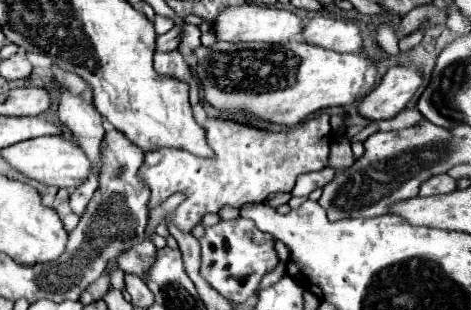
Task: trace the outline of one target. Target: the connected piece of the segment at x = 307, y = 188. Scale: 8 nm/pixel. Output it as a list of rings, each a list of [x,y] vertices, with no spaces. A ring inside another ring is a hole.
[[[326,167],[318,173],[300,175],[296,181],[296,187],[292,189],[292,195],[310,195],[314,189],[322,189],[326,183],[330,183],[330,179],[334,175],[336,175],[336,171],[332,167]]]

